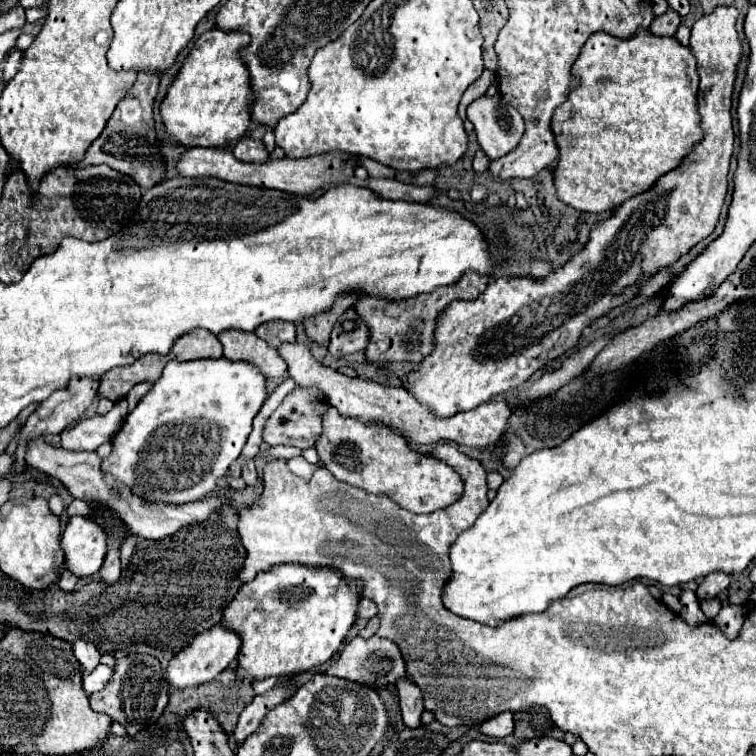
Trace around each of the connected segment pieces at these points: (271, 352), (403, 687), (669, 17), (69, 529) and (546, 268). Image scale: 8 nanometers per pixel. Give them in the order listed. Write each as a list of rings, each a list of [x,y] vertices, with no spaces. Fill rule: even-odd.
[[[228,330],[218,336],[224,344],[224,356],[232,362],[250,362],[260,368],[268,382],[284,382],[288,378],[286,362],[276,354],[274,346],[268,346],[256,334],[242,334],[240,330]]]
[[[400,678],[396,682],[396,692],[400,698],[400,708],[402,708],[402,720],[408,728],[418,728],[420,726],[420,716],[424,712],[422,704],[422,692],[410,678]]]
[[[668,10],[662,16],[654,18],[654,22],[650,24],[650,32],[658,34],[658,36],[674,36],[678,26],[680,26],[680,22],[682,22],[680,14],[674,12],[674,10]]]
[[[84,516],[70,518],[60,536],[60,544],[66,554],[66,570],[78,578],[90,578],[98,574],[106,554],[106,534],[96,522]]]
[[[534,260],[534,262],[532,262],[532,272],[530,272],[530,276],[534,276],[534,278],[546,278],[546,276],[552,274],[552,272],[554,272],[554,268],[552,268],[550,262],[544,262],[544,260]]]

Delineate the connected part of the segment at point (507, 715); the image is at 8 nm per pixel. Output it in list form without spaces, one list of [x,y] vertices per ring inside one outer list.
[[[502,712],[496,714],[494,718],[488,718],[486,722],[480,724],[480,732],[488,736],[508,736],[514,732],[514,714],[512,712]]]

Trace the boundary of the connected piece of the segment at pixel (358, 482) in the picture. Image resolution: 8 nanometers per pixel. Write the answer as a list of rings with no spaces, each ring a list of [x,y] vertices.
[[[330,406],[324,414],[324,430],[318,436],[314,448],[318,450],[320,462],[334,474],[336,480],[348,482],[370,494],[384,494],[398,506],[414,514],[426,514],[450,506],[462,494],[462,480],[458,474],[438,462],[430,454],[420,454],[408,446],[408,442],[386,426],[368,426],[356,418],[338,414]]]

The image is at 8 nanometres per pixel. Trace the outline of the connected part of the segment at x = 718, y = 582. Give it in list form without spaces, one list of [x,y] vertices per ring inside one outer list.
[[[708,574],[702,584],[696,590],[696,598],[698,602],[708,600],[708,598],[716,598],[720,594],[720,590],[728,588],[730,584],[730,576],[728,574]]]

